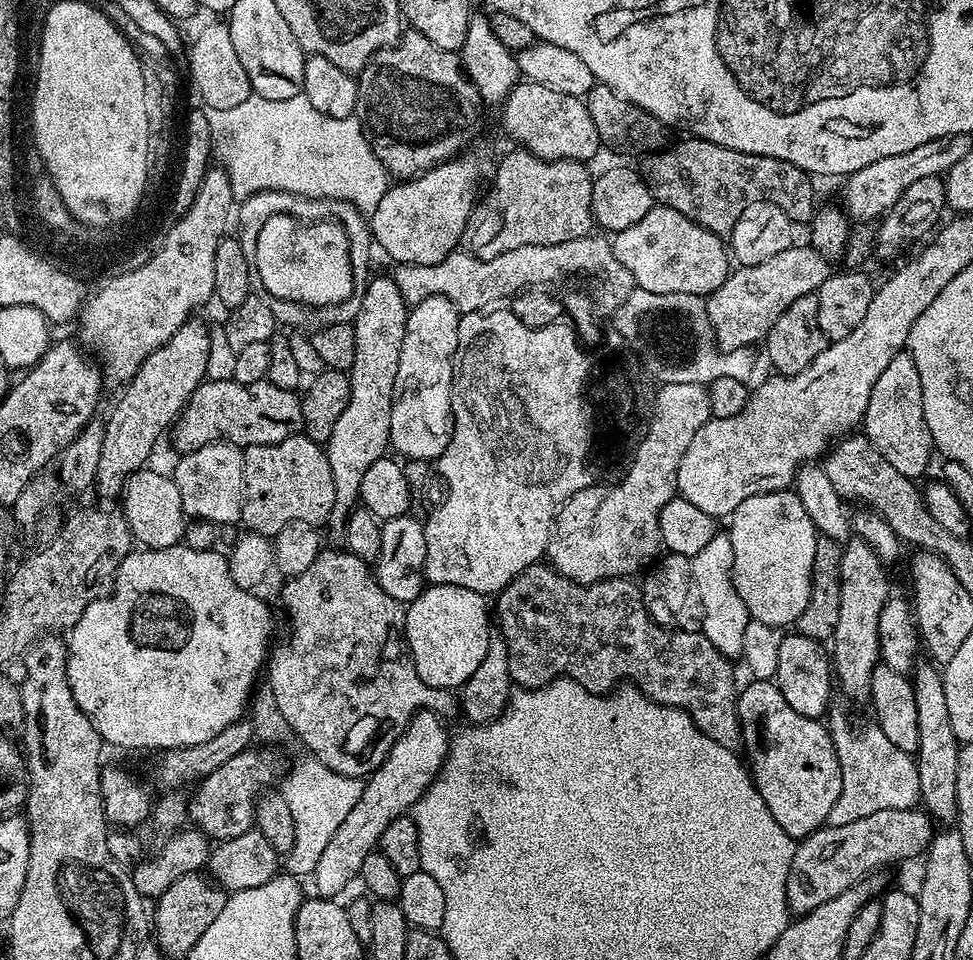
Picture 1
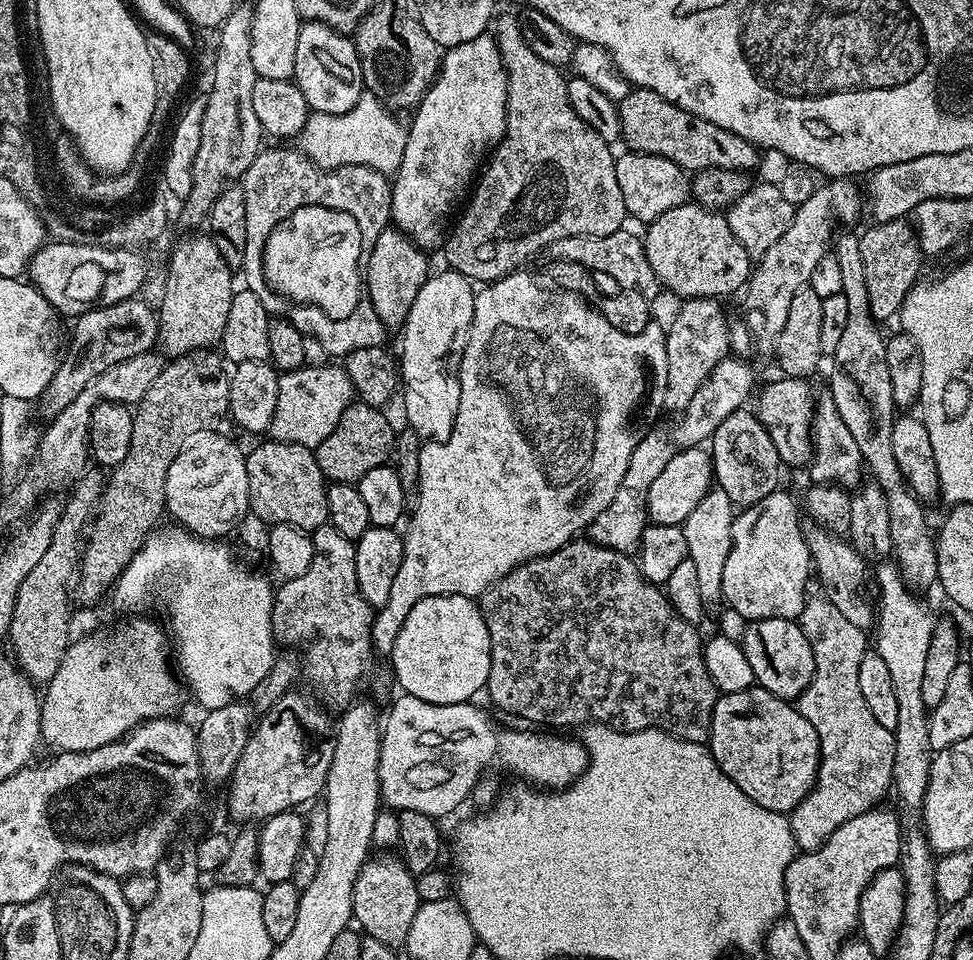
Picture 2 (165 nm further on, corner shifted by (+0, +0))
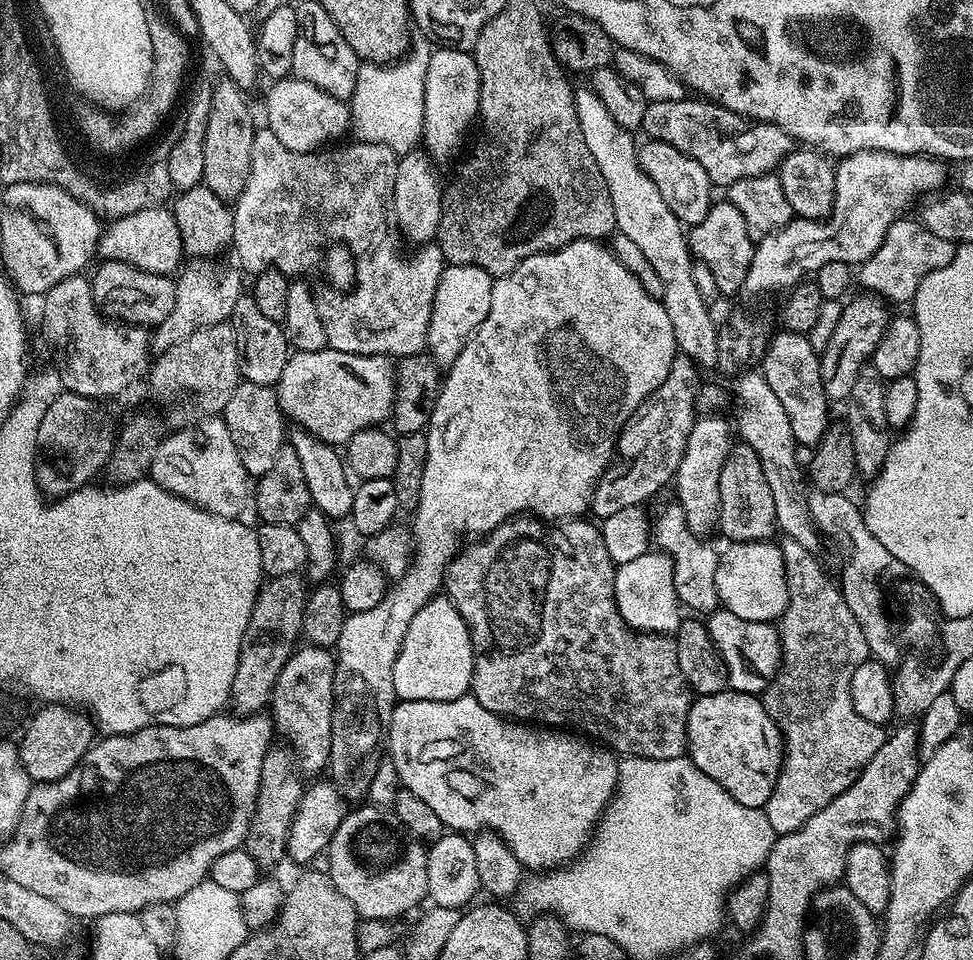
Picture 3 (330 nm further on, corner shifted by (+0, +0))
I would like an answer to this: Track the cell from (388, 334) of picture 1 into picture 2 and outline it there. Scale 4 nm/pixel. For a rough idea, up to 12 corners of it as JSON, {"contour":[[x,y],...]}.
{"contour":[[378,234],[362,268],[374,314],[403,329],[428,281],[425,249]]}

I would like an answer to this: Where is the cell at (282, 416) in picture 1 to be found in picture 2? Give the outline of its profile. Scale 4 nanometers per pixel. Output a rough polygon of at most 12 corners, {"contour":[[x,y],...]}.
{"contour":[[343,367],[285,372],[267,435],[316,449],[354,401]]}

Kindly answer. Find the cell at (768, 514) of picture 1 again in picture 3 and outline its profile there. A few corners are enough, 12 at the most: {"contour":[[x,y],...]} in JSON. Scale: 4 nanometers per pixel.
{"contour":[[729,543],[714,582],[750,622],[786,610],[779,543]]}

